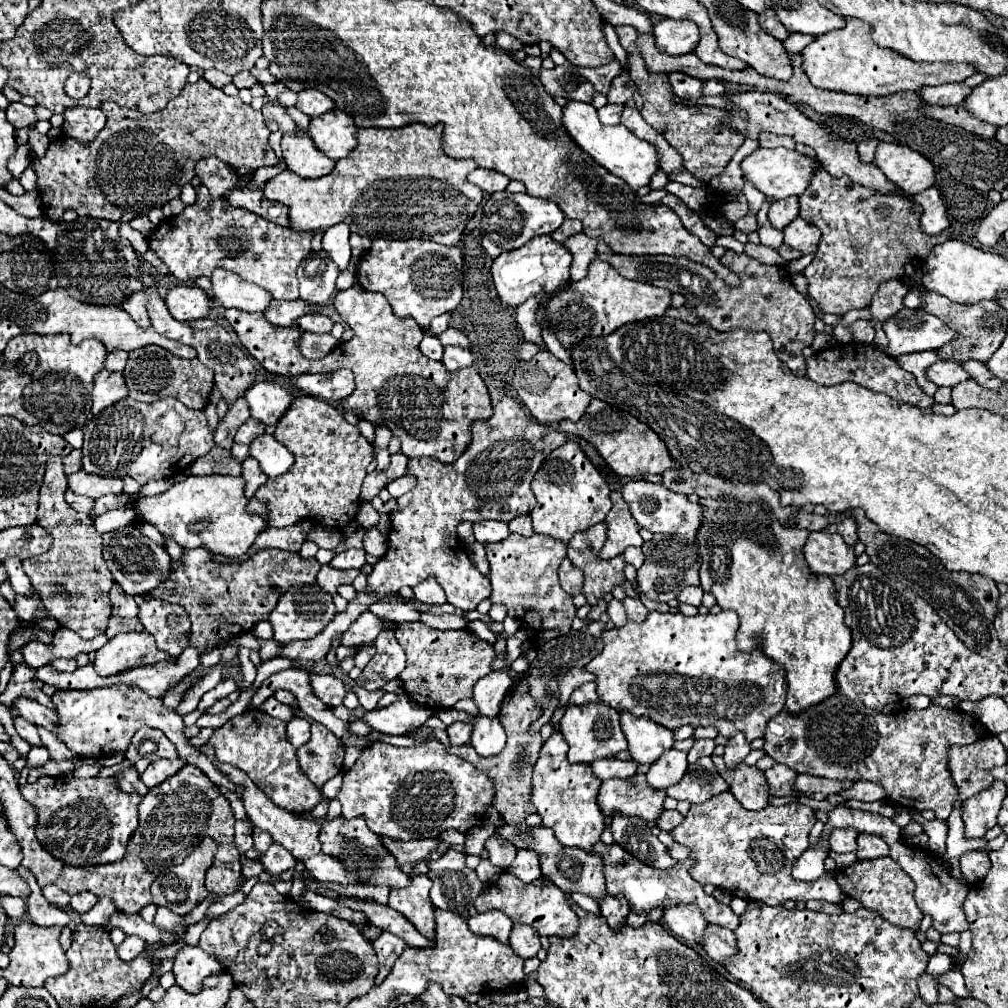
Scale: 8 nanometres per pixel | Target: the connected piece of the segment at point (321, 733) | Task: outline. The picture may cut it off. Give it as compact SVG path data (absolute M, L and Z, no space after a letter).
M311 723L311 739L297 749L297 755L303 773L317 787L323 787L325 781L329 781L341 771L345 747L331 731L327 731L327 727Z

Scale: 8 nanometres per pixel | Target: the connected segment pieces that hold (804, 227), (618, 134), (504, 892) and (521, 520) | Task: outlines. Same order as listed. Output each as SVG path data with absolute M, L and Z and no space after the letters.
M797 217L795 221L791 221L785 229L785 243L797 251L801 251L803 255L807 253L815 253L817 251L817 245L819 245L819 239L821 239L821 231L807 223L805 219Z
M567 101L561 115L563 127L567 135L579 145L589 157L593 157L599 165L603 165L609 173L623 179L631 189L639 189L643 185L649 185L653 173L659 169L659 155L655 153L655 147L647 141L639 141L629 129L623 125L607 127L599 121L597 109L591 103L579 103L579 101Z
M503 873L491 887L487 887L473 903L477 907L477 911L491 911L491 909L499 909L503 911L513 923L527 923L531 927L535 927L541 935L559 935L559 937L573 937L577 931L577 915L573 913L573 909L569 907L565 893L561 889L555 889L555 885L551 885L551 881L547 879L537 879L533 883L523 883L519 881L515 875L511 873Z
M529 515L515 517L515 519L509 523L509 529L511 529L511 533L519 533L519 535L523 535L523 537L531 537L531 535L533 535L531 517L529 517Z

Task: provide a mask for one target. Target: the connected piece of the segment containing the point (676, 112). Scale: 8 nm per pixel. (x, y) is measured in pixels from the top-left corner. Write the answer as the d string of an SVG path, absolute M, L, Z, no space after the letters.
M621 25L615 27L621 45L629 51L629 75L637 85L637 91L641 97L645 97L643 109L641 109L641 117L655 127L655 131L659 131L665 141L669 141L669 145L673 145L673 149L683 157L683 159L691 159L691 163L683 163L685 171L689 171L693 177L697 177L699 181L711 181L713 177L717 177L719 173L723 173L723 169L727 167L727 163L731 161L731 157L735 155L735 151L743 145L743 133L735 133L735 129L729 127L727 121L727 113L723 113L723 109L715 109L715 107L705 107L705 105L683 105L683 103L675 103L671 97L675 95L667 75L669 73L651 73L637 49L637 31L629 25Z

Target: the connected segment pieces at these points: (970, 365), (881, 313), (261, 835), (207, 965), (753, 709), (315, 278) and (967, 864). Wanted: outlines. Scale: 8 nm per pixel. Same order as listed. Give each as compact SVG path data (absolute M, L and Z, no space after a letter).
M967 361L967 363L963 363L963 367L965 367L965 371L971 373L971 377L973 377L979 385L983 385L983 387L987 387L987 389L999 389L999 387L1003 385L1003 381L995 379L995 375L987 369L985 363Z
M901 279L883 281L883 285L879 285L879 289L877 289L877 293L869 305L871 315L875 319L879 319L881 323L887 321L899 309L903 309L903 297L907 295L907 291L909 291L909 287Z
M253 829L253 843L255 843L255 847L259 847L261 853L265 853L269 849L269 845L273 843L273 839L271 839L271 835L267 831Z
M183 945L173 957L175 981L187 993L199 993L203 987L203 979L215 973L221 973L221 965L217 957L199 947Z
M729 609L721 611L719 615L699 613L695 617L651 611L643 623L627 621L623 627L605 631L605 649L587 665L587 671L597 675L595 683L601 701L617 711L627 709L633 715L649 717L667 729L677 729L681 725L715 725L725 737L733 737L735 733L743 731L747 741L753 741L763 737L767 721L783 711L785 673L783 667L779 667L775 661L763 657L759 649L741 653L737 649L737 629L737 613Z
M325 251L311 253L297 269L301 299L311 305L323 305L335 293L337 275L339 269Z
M967 851L961 857L961 873L967 877L967 881L971 885L979 883L987 875L989 867L991 867L991 863L989 863L989 857L985 851Z

